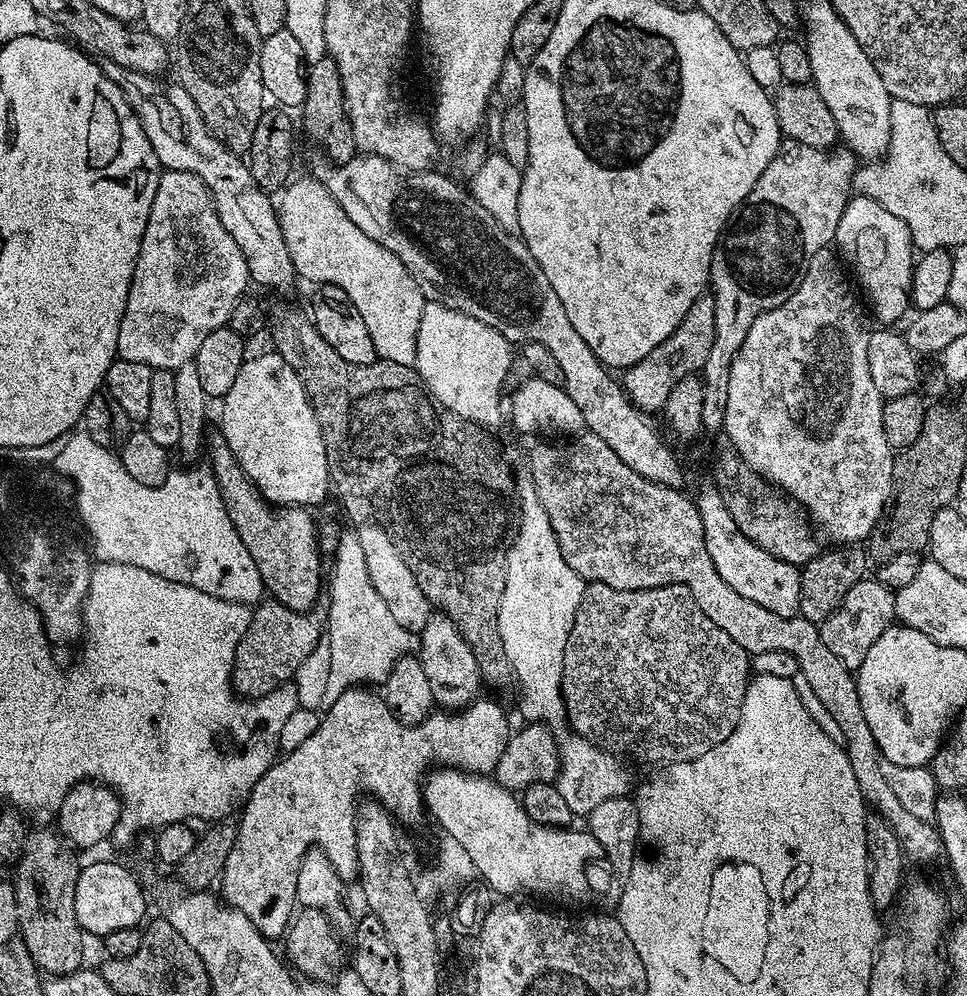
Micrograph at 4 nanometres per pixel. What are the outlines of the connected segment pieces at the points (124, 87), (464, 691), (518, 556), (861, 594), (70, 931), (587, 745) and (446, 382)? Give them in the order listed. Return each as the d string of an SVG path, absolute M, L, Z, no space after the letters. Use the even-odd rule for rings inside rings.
M113 62L105 63L103 69L105 74L122 90L122 94L134 110L142 130L146 130L148 146L154 150L154 154L158 154L161 169L170 172L189 172L202 178L202 182L206 182L206 186L212 191L212 201L216 203L216 213L222 226L226 226L226 230L230 230L230 238L234 238L234 242L238 242L238 250L242 250L242 254L246 258L251 283L253 285L261 284L264 288L273 288L276 292L284 292L292 283L297 283L296 267L290 258L286 238L282 234L278 212L271 206L268 194L258 189L257 185L253 183L247 163L237 153L231 152L208 129L198 106L194 106L194 98L190 98L190 94L186 94L186 90L180 83L167 84L164 78L159 75L135 72L134 69L124 68Z
M441 612L429 615L426 626L418 636L418 655L437 707L445 711L460 711L479 699L482 681L477 659L464 635L449 616Z
M524 474L524 477L519 477L518 480L518 527L515 529L508 550L508 561L506 562L506 590L502 590L502 606L498 610L498 630L502 634L502 646L506 646L506 658L510 658L510 666L514 673L515 683L520 683L520 712L525 716L523 718L525 721L547 724L548 727L553 730L559 730L562 726L565 727L566 709L564 706L564 697L560 690L562 686L562 674L564 673L562 658L566 650L566 638L570 638L570 630L574 626L574 614L578 614L578 606L582 602L582 594L584 593L585 587L586 581L574 570L570 570L566 558L562 558L562 550L558 546L558 538L550 526L550 518L546 514L546 510L542 510L542 502L534 490L531 475Z
M865 578L858 581L854 586L850 586L850 594L846 594L846 598L842 598L839 606L824 619L823 624L819 625L820 637L822 642L826 642L826 650L831 650L847 668L858 670L862 666L862 658L866 658L866 650L870 650L870 646L874 646L874 642L878 642L878 638L882 638L882 634L887 628L893 627L895 620L895 591L887 588L881 580Z
M40 828L25 835L24 850L14 865L16 876L12 885L20 923L18 936L30 950L36 967L48 978L74 974L86 964L86 933L74 914L74 890L82 867L75 855L77 853L65 843L59 831Z
M571 731L555 733L556 746L560 750L560 773L555 778L556 789L570 806L573 817L584 818L609 798L628 796L628 776L615 755L609 754L596 747L584 736L577 736Z
M439 302L425 303L422 310L422 322L418 326L418 346L416 347L417 374L428 393L437 404L449 408L461 420L467 420L485 430L496 428L500 424L500 391L504 388L504 379L512 368L513 345L498 330L478 322L453 308L447 308Z

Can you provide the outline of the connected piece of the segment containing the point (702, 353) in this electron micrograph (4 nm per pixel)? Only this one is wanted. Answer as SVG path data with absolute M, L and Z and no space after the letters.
M711 294L699 296L686 310L686 318L676 327L676 332L666 338L642 362L634 362L634 366L623 369L622 383L628 399L637 408L645 413L659 413L670 395L674 386L681 382L682 378L699 373L706 366L706 357L710 355L710 349L714 346L714 298Z

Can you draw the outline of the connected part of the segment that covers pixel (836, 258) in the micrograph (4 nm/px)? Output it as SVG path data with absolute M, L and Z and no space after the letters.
M831 247L818 250L818 254L810 258L810 266L802 278L802 286L798 286L798 290L794 290L794 294L790 294L790 298L786 298L782 306L774 306L774 310L766 310L766 314L758 314L758 318L754 318L754 326L750 326L750 334L746 334L742 350L738 350L730 366L730 390L726 394L726 410L722 425L722 432L728 435L728 440L732 443L729 445L757 474L765 476L779 491L791 496L821 529L824 527L836 539L833 541L844 546L867 541L868 535L872 533L872 527L884 515L884 509L894 488L892 482L894 449L886 442L886 434L882 430L884 400L878 394L878 390L874 390L874 378L870 378L870 362L866 358L870 328L869 325L864 325L864 308L860 305L859 298L861 299L841 257Z

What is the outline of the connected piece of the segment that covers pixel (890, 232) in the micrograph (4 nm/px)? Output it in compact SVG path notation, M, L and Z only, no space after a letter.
M859 194L853 195L838 222L835 247L843 263L850 269L859 291L868 292L869 298L876 300L876 316L884 326L895 325L895 320L910 308L912 292L908 248L911 237L908 227L894 218L886 206L877 204L874 198Z

